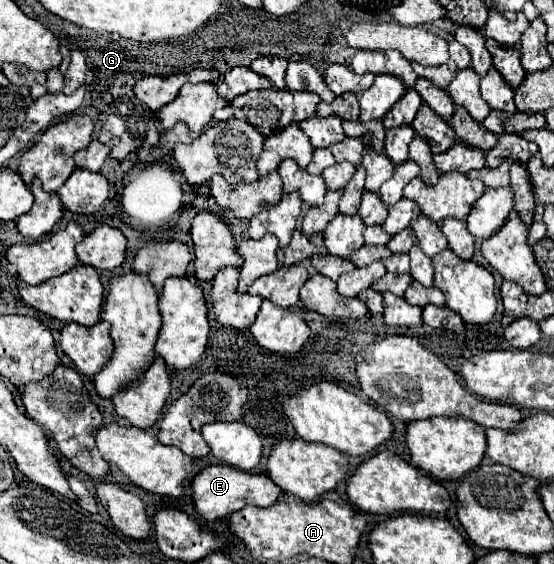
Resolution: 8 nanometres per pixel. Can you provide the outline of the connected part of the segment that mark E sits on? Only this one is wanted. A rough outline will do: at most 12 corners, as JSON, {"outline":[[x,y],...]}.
{"outline":[[207,466],[191,480],[201,522],[269,506],[283,490],[267,474]]}

